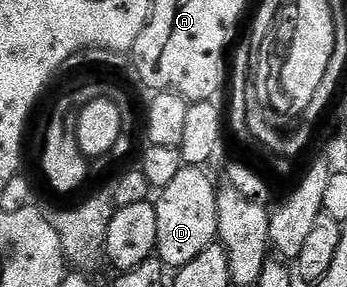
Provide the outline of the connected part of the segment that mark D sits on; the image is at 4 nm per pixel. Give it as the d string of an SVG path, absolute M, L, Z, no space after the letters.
M185 166L174 176L174 181L159 191L154 205L158 212L158 240L155 257L165 267L179 268L190 264L198 252L213 245L218 238L218 193L217 183L208 179L207 169L198 166Z

